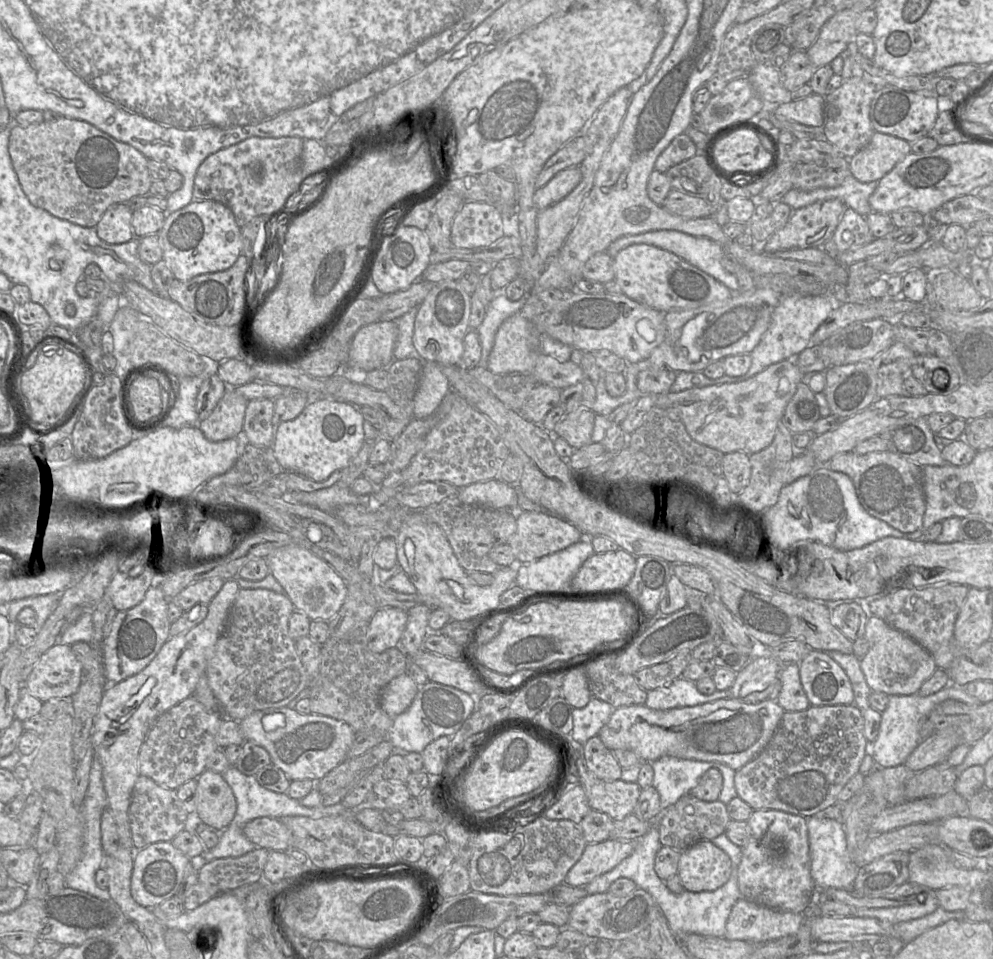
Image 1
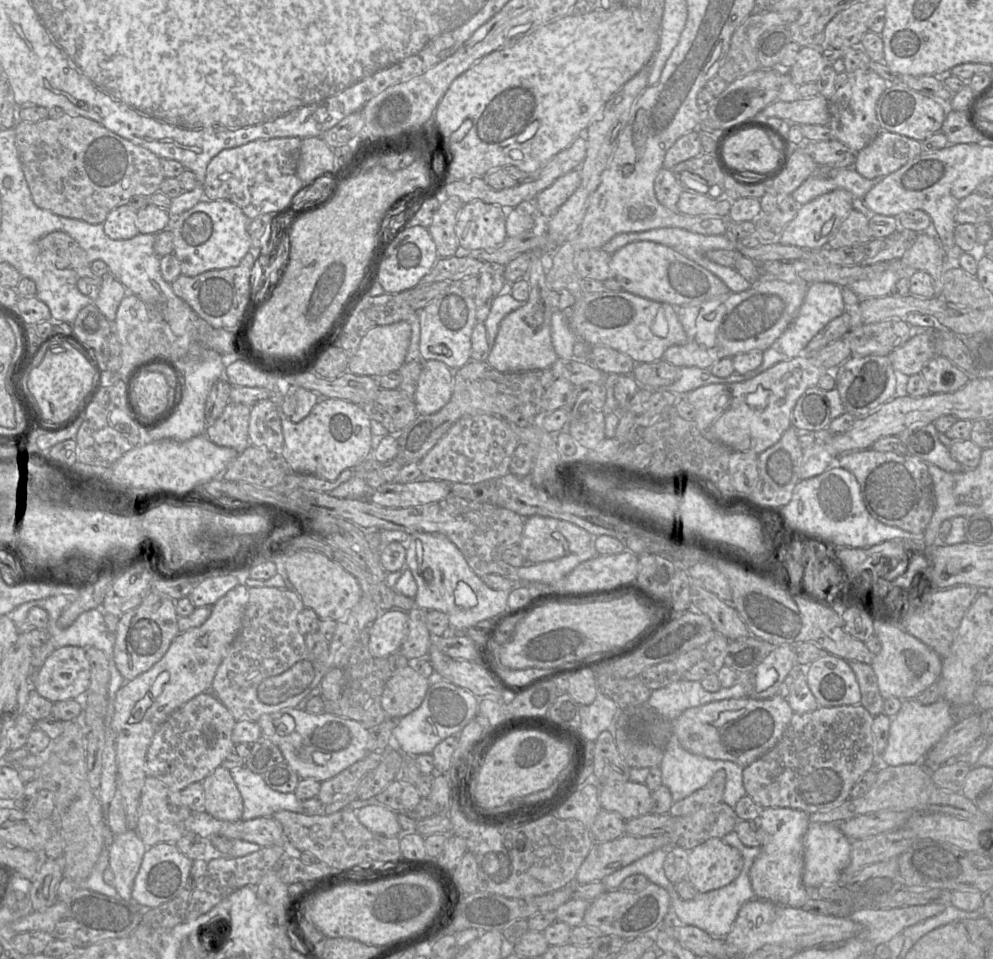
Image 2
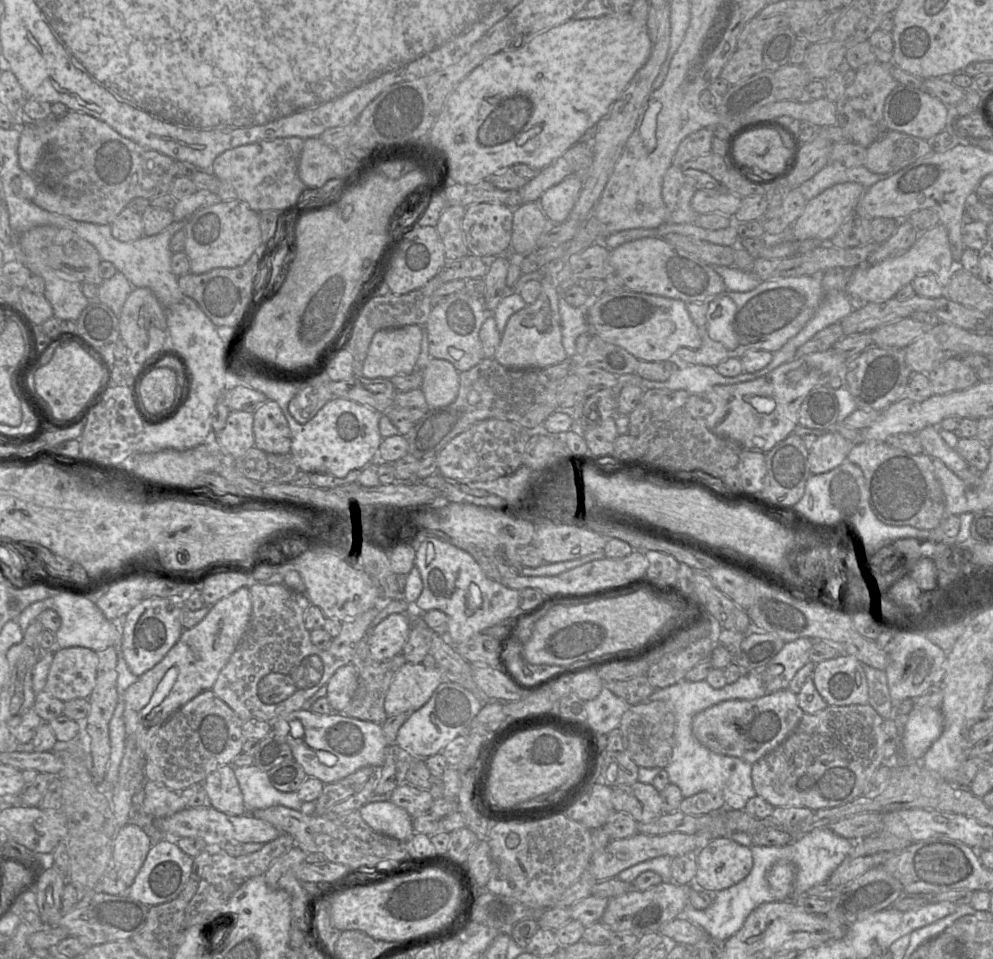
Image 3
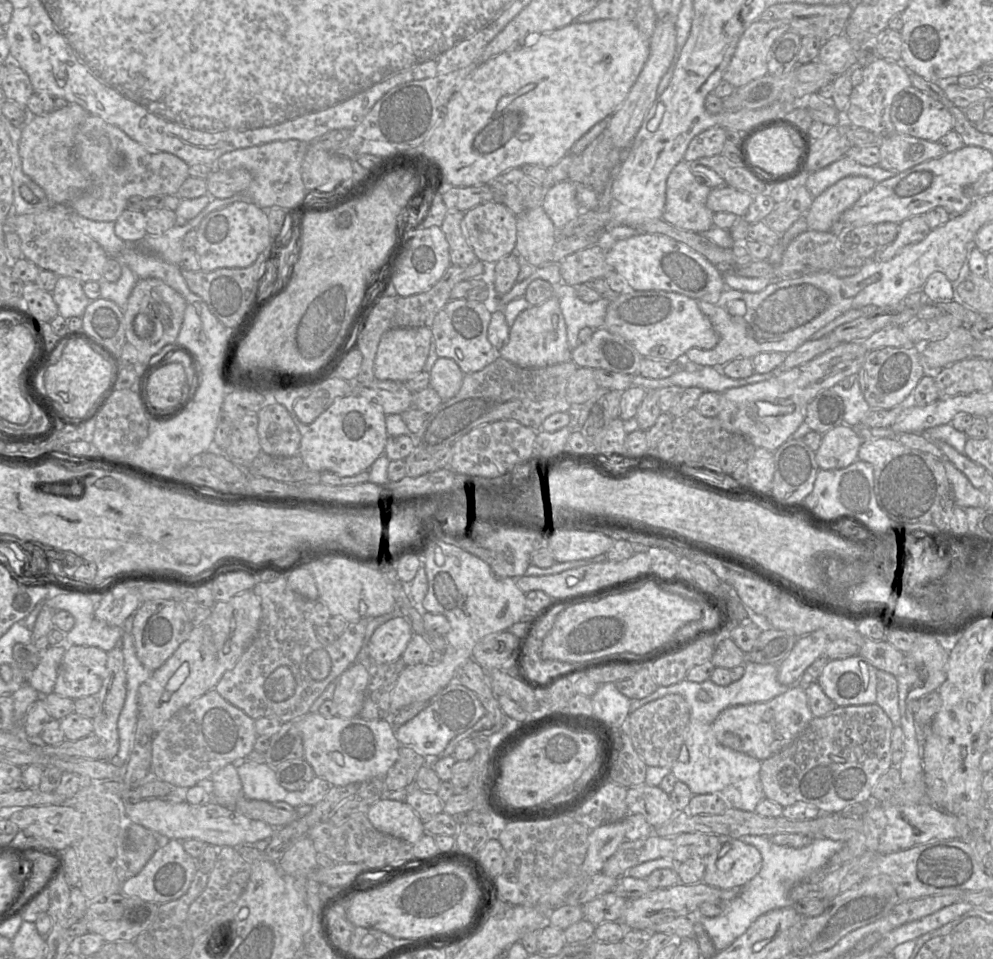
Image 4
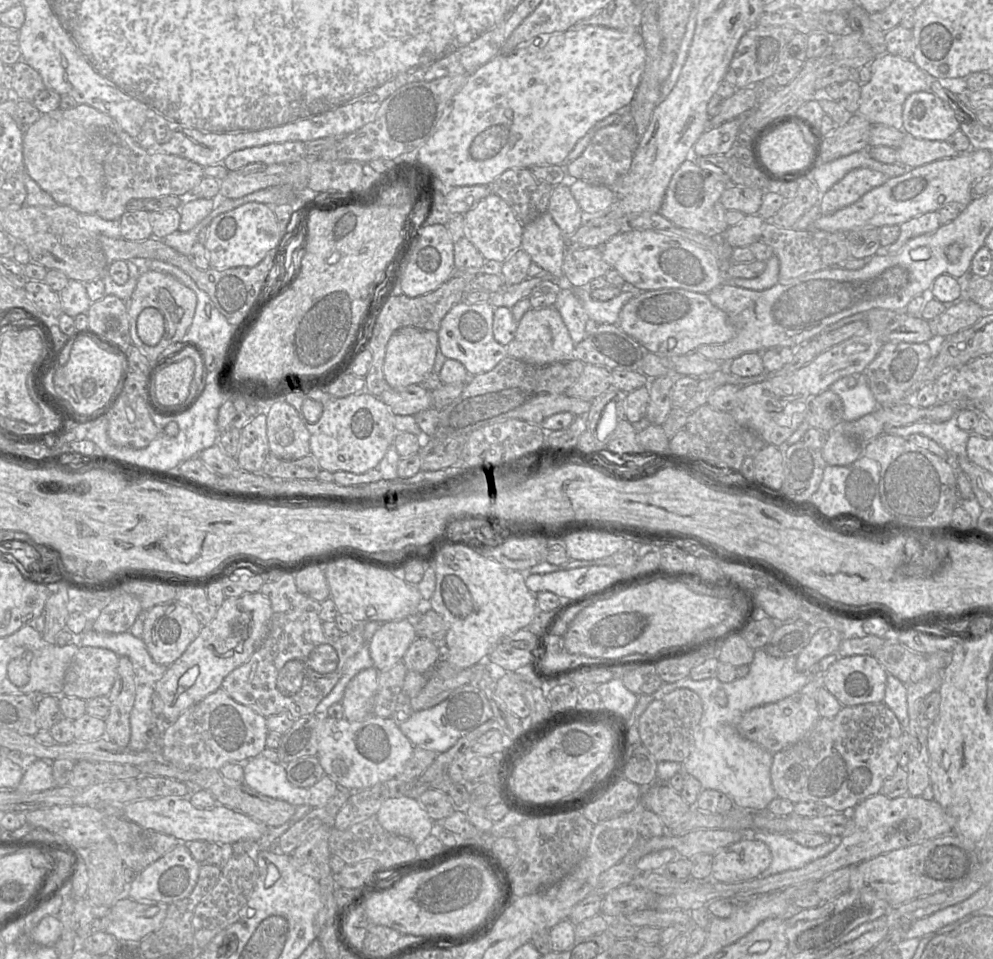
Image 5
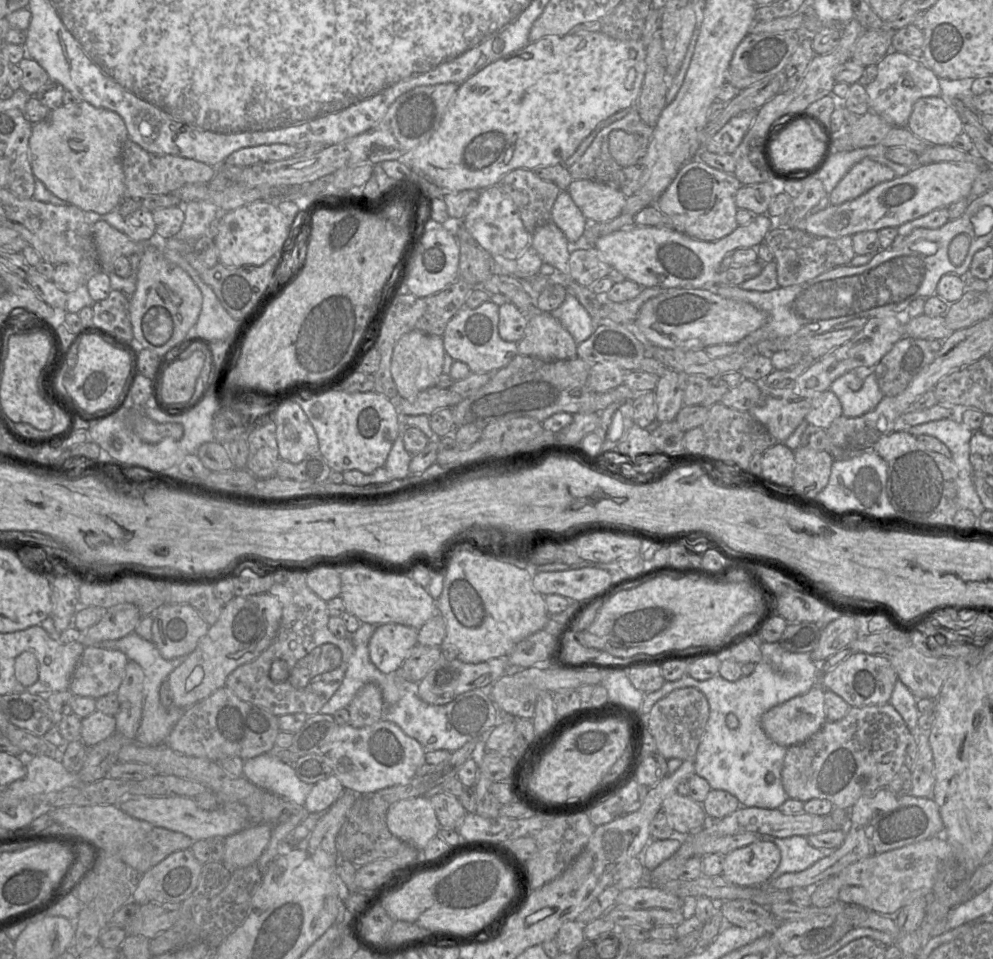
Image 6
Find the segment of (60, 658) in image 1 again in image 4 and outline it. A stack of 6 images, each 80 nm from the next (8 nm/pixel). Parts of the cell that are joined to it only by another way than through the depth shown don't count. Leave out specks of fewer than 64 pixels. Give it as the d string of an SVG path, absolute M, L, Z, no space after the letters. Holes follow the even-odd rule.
M68 646L53 693L73 700L96 695L107 676L107 652L98 647Z

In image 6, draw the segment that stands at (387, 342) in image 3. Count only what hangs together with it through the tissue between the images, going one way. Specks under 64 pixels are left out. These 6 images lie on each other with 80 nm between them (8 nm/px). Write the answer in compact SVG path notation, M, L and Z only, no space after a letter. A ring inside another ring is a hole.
M419 330L404 334L396 343L391 359L391 374L399 396L414 399L420 392L436 386L443 373L445 353L442 336Z

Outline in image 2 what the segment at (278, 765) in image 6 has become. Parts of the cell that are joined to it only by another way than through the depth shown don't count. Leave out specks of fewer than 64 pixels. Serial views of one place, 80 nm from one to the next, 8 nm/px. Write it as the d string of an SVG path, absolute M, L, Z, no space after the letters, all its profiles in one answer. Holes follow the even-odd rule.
M235 767L230 773L243 800L242 820L272 817L281 810L306 815L301 800L294 792L281 793L271 789L261 774L254 773L246 767Z

